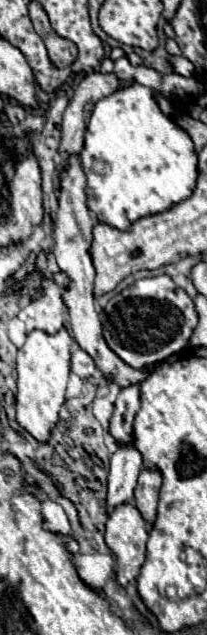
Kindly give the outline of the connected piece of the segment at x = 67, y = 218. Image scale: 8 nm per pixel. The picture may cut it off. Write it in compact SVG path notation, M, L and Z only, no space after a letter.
M71 157L69 159L69 167L61 173L63 181L61 181L61 199L59 199L59 211L57 211L57 223L53 227L53 239L55 239L55 247L53 247L53 255L57 259L59 269L63 269L69 277L71 277L71 285L63 291L63 301L67 303L67 313L69 313L69 325L71 325L71 333L73 339L79 343L79 347L91 355L91 359L95 361L95 367L113 383L117 383L119 387L129 387L131 383L139 383L143 379L147 379L147 373L141 369L133 369L127 367L127 363L123 363L105 343L103 339L103 329L101 329L101 321L99 315L95 311L95 297L93 297L93 277L95 277L95 269L91 263L91 255L89 255L89 243L93 239L91 235L91 217L89 217L89 209L87 209L87 177L81 169L81 161L79 157Z

